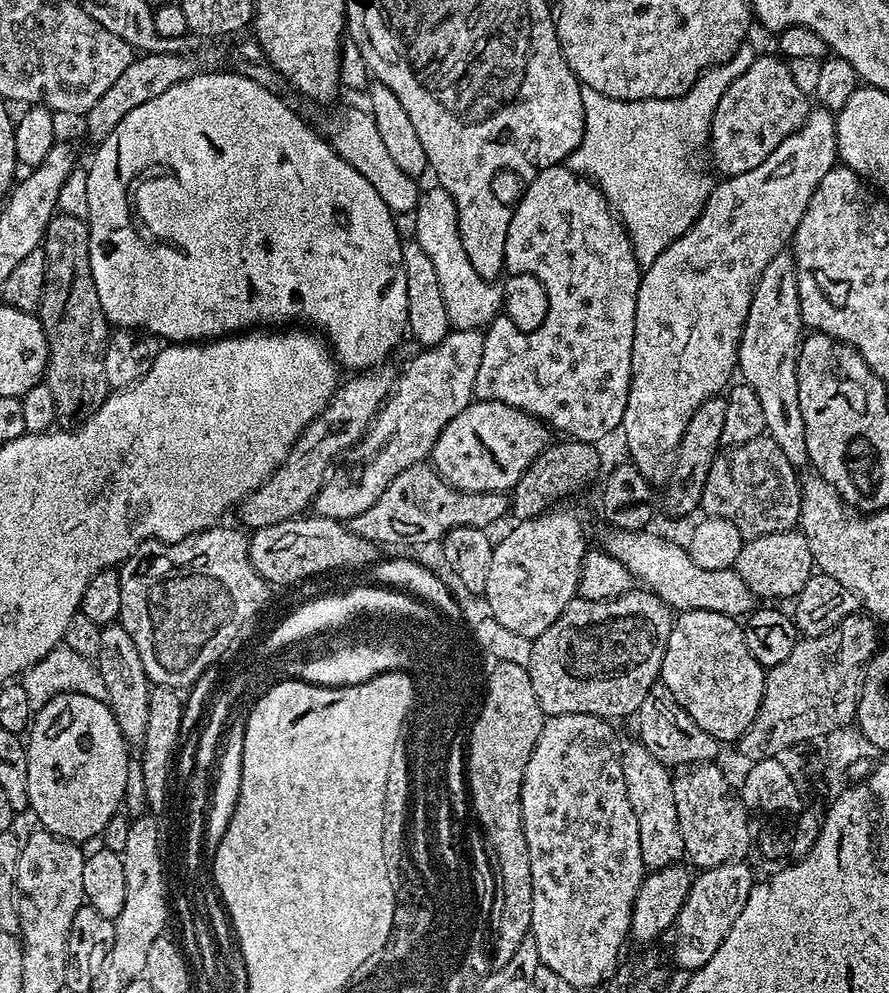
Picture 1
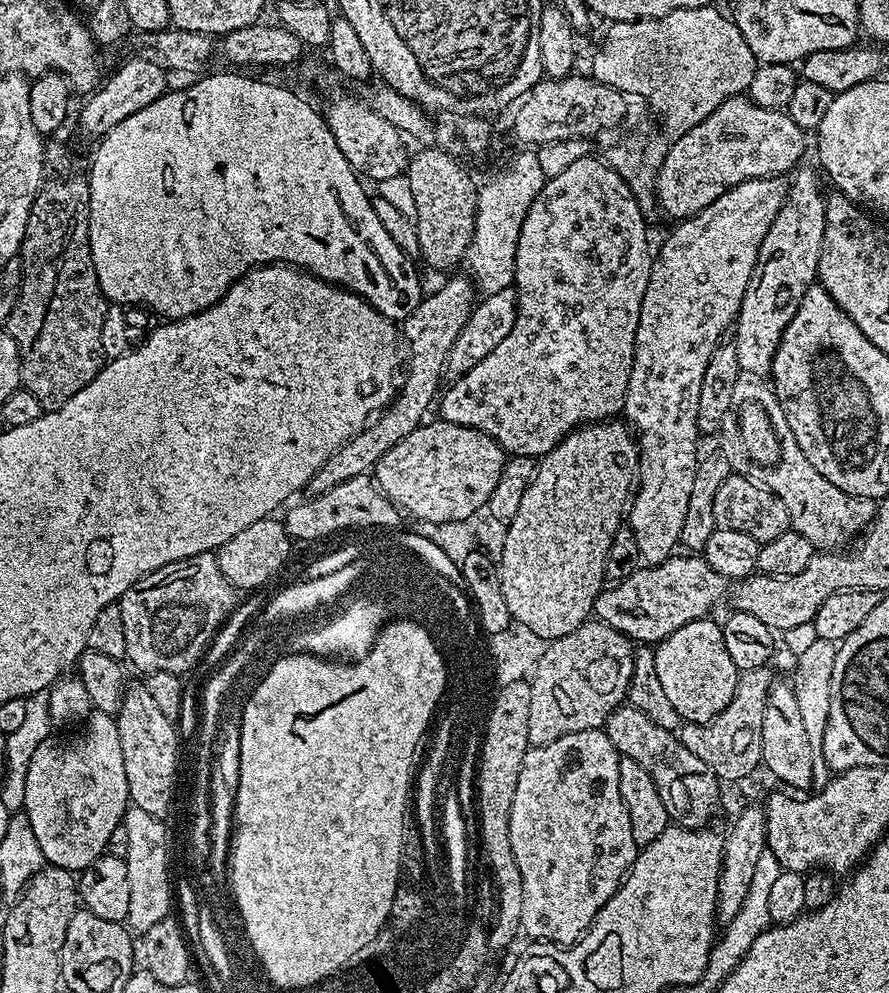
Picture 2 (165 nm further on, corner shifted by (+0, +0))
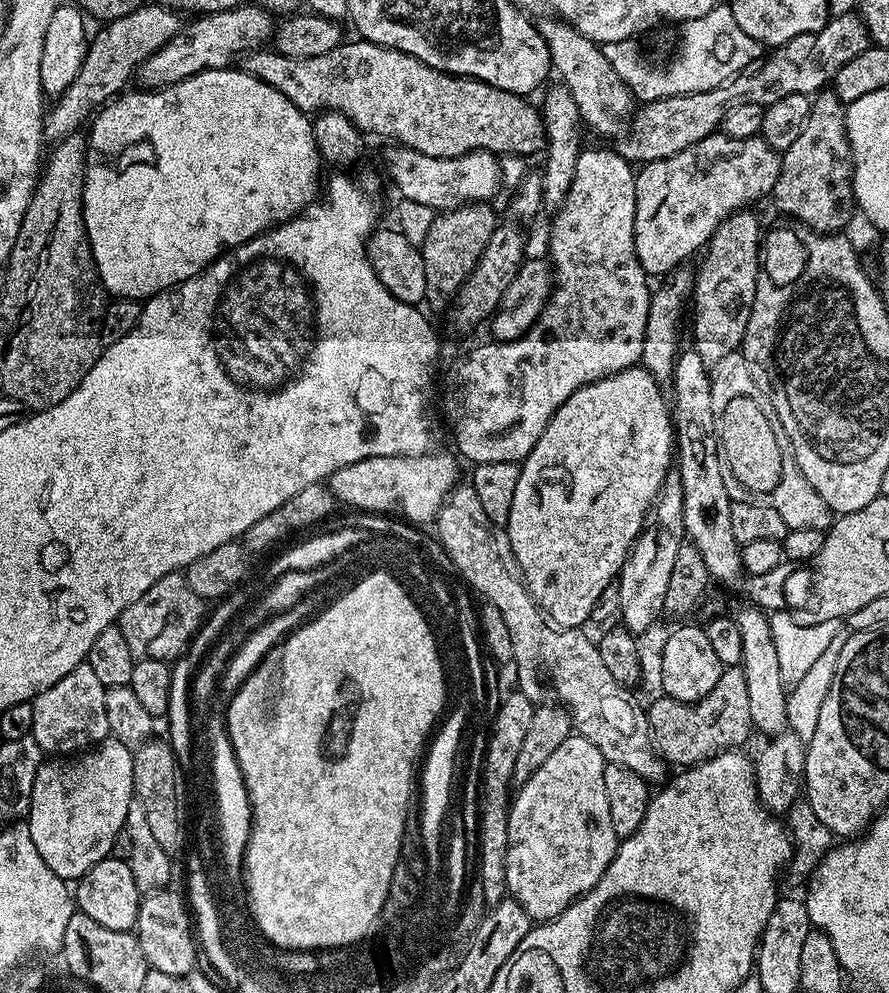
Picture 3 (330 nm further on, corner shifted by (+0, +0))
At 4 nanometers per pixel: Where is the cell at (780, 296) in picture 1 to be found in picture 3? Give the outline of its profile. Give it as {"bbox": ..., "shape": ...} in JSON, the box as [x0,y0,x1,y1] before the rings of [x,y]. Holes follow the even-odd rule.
{"bbox":[770,90,858,233],"shape":[[[821,90],[815,93],[804,129],[793,145],[782,152],[778,182],[774,182],[770,193],[771,199],[776,199],[777,206],[788,215],[785,217],[803,224],[805,228],[813,228],[815,232],[839,233],[851,222],[852,215],[857,215],[858,212],[852,185],[852,151],[844,125],[844,110],[845,105],[841,104],[835,92]]]}

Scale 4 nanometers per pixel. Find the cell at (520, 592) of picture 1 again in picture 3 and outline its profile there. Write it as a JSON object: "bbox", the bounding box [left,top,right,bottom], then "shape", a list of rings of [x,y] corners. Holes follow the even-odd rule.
{"bbox":[506,366,677,628],"shape":[[[642,366],[627,368],[613,376],[602,378],[593,384],[582,386],[558,406],[554,418],[542,430],[542,438],[530,450],[530,454],[520,464],[520,477],[518,487],[514,489],[514,506],[510,506],[510,518],[506,525],[506,531],[510,538],[510,546],[514,550],[516,563],[520,565],[524,582],[528,586],[528,592],[533,600],[541,608],[553,624],[562,628],[580,628],[584,623],[591,621],[591,611],[596,607],[602,590],[606,589],[612,581],[620,575],[622,566],[628,560],[638,537],[645,531],[646,521],[653,511],[664,485],[664,479],[674,468],[674,449],[677,447],[676,434],[672,426],[672,413],[670,411],[669,397],[664,394],[661,381],[656,380]]]}

